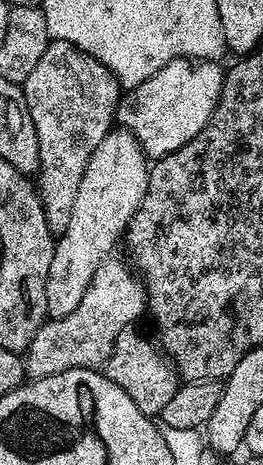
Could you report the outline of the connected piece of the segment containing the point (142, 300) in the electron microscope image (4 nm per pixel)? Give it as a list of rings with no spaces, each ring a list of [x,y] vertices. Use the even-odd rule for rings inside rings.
[[[109,256],[94,271],[82,303],[70,315],[45,320],[38,335],[30,343],[28,352],[23,354],[24,367],[29,378],[49,377],[71,369],[99,370],[114,351],[114,343],[124,329],[129,328],[140,315],[144,315],[148,304],[148,294],[144,282],[127,264]]]

